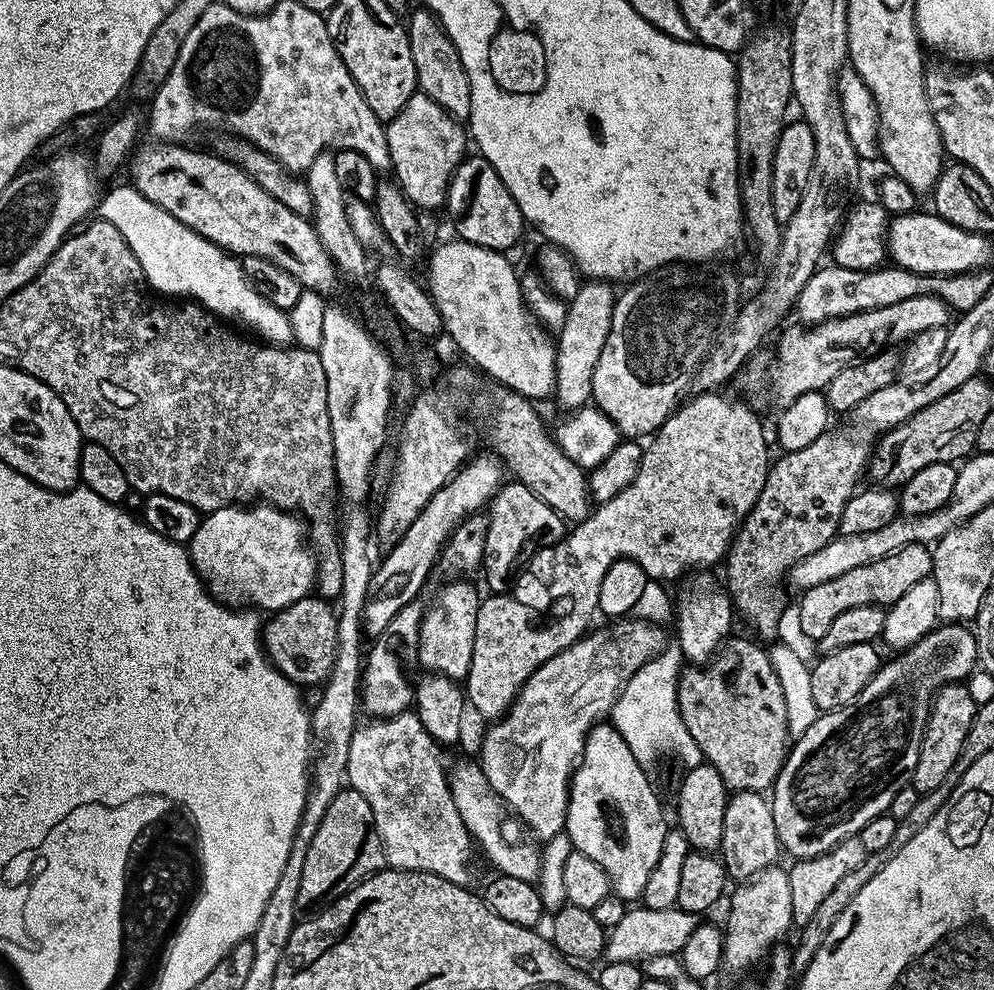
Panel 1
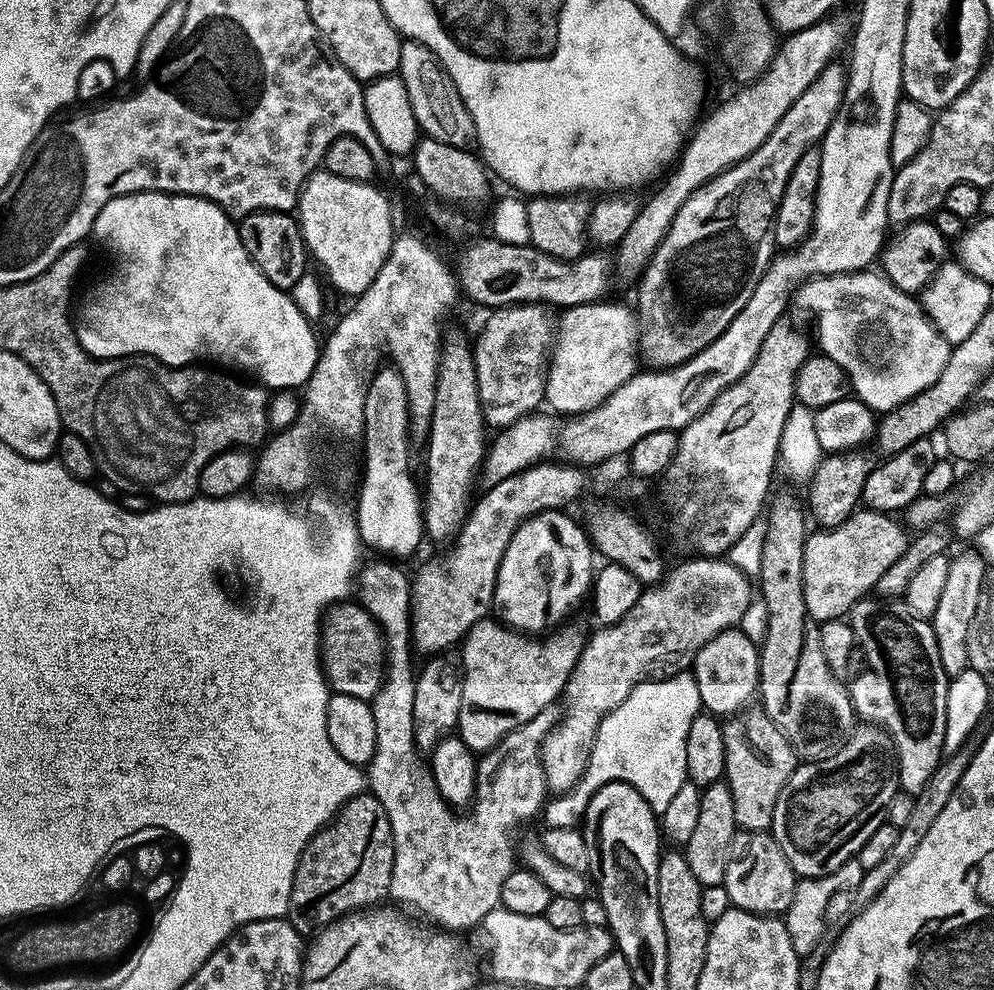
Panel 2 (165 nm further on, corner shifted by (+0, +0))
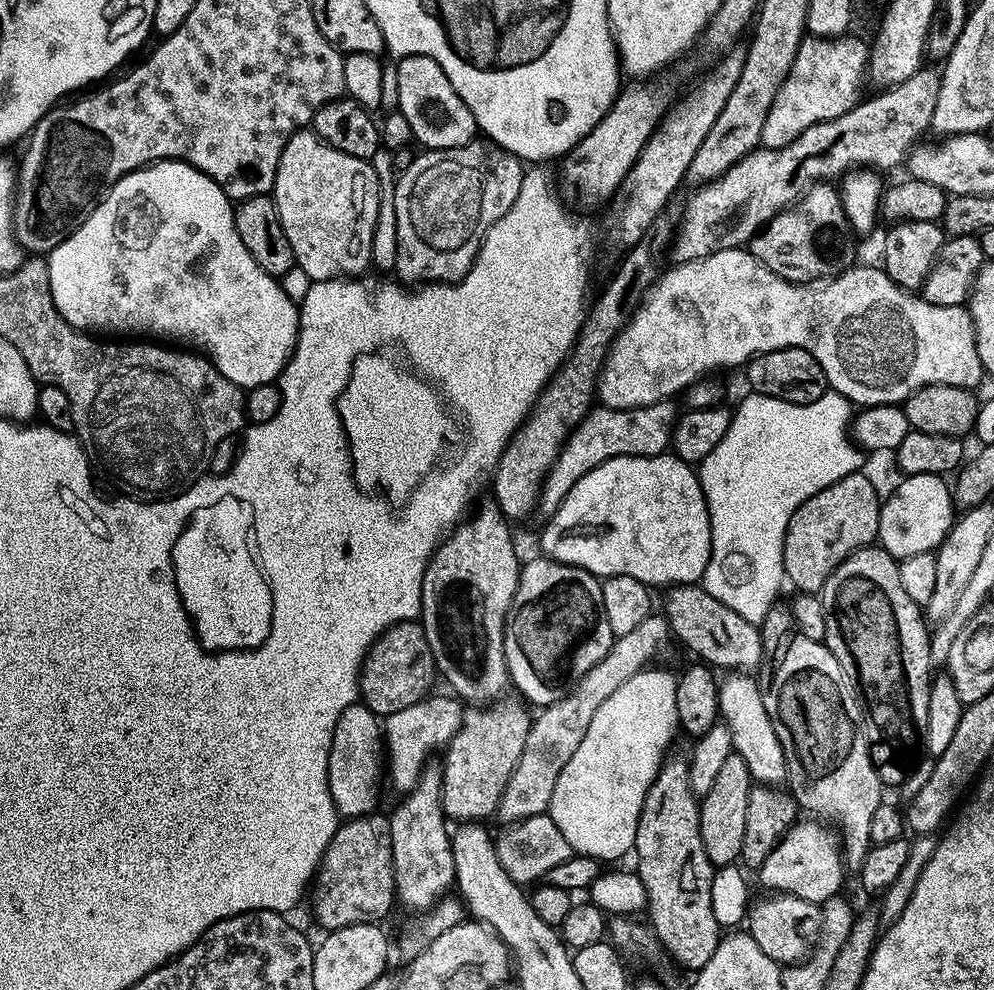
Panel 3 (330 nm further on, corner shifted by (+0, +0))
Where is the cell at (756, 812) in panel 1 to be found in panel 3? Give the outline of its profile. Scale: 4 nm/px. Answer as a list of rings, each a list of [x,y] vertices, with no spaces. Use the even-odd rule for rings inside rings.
[[[764,894],[761,900],[753,899],[746,913],[746,931],[758,942],[758,950],[762,954],[770,954],[770,958],[781,966],[798,964],[812,951],[820,933],[821,905],[787,894]]]

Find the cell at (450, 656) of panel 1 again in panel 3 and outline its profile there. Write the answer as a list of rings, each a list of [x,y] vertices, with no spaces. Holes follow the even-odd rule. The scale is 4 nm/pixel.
[[[439,763],[424,765],[418,782],[393,812],[390,812],[390,838],[392,839],[392,865],[396,879],[399,903],[408,908],[431,910],[444,892],[456,883],[454,854],[449,825],[444,815],[444,770]]]

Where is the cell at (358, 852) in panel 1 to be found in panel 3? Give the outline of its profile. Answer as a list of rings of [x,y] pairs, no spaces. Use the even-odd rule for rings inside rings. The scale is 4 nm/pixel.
[[[387,815],[353,816],[339,825],[334,838],[324,851],[318,875],[314,880],[316,893],[312,896],[312,912],[324,930],[333,932],[355,924],[380,924],[392,908],[392,900],[397,899],[396,879],[392,865],[392,839],[390,838],[390,819]]]

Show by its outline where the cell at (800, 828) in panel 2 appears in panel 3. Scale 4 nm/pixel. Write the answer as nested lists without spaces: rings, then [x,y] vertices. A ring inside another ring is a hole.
[[[812,822],[801,840],[780,839],[764,864],[760,865],[758,875],[765,889],[776,894],[797,896],[823,906],[841,891],[846,865],[842,859],[842,841],[831,827],[823,828],[823,823]]]

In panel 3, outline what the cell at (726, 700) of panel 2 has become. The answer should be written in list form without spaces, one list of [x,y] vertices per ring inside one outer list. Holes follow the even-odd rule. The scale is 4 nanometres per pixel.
[[[736,670],[719,681],[720,716],[728,725],[732,735],[735,755],[740,756],[750,770],[753,781],[761,785],[780,786],[788,779],[788,767],[783,754],[782,742],[775,734],[770,722],[770,714],[764,705],[764,692],[756,685],[755,675],[744,670]]]

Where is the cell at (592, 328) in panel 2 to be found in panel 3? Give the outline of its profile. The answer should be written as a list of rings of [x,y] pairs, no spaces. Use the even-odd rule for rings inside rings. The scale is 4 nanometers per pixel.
[[[747,247],[727,248],[718,254],[710,254],[706,258],[691,260],[685,264],[676,264],[668,273],[657,279],[656,283],[648,289],[643,300],[640,301],[635,312],[632,313],[624,329],[616,336],[608,350],[608,357],[604,360],[604,366],[600,370],[598,381],[598,400],[606,408],[641,408],[657,404],[659,400],[675,397],[675,392],[683,393],[701,378],[707,377],[707,372],[715,368],[736,368],[747,365],[753,356],[761,352],[773,352],[783,348],[801,348],[806,350],[822,366],[822,370],[828,379],[831,391],[838,395],[847,396],[853,405],[869,406],[875,404],[899,405],[908,399],[912,392],[924,388],[928,384],[949,384],[950,386],[965,387],[972,376],[972,364],[974,368],[974,337],[972,335],[972,317],[969,316],[967,307],[943,308],[926,302],[923,296],[913,294],[907,288],[890,287],[890,281],[883,267],[860,268],[853,266],[841,272],[840,275],[825,279],[823,282],[811,284],[795,284],[784,280],[778,274],[771,272],[758,258],[752,256]]]

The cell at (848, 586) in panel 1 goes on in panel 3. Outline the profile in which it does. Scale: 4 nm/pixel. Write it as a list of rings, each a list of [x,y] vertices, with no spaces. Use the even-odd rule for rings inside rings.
[[[859,470],[846,474],[838,482],[826,486],[818,494],[798,506],[788,523],[786,538],[784,539],[784,575],[800,591],[800,594],[816,594],[824,587],[826,578],[834,571],[851,552],[860,548],[867,548],[878,537],[878,526],[880,525],[881,497],[876,497],[877,485],[870,479],[864,478]]]

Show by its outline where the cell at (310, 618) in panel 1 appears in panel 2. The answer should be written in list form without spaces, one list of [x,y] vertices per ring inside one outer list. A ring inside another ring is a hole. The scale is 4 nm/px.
[[[359,602],[333,604],[325,611],[320,626],[320,662],[324,670],[324,679],[328,681],[328,687],[332,692],[350,694],[350,698],[362,698],[370,702],[384,685],[386,667],[384,634],[376,619]]]

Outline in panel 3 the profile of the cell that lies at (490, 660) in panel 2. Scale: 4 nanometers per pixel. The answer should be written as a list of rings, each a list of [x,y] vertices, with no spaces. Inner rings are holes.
[[[496,702],[491,706],[481,707],[472,716],[472,721],[468,718],[461,719],[460,729],[454,734],[454,738],[446,745],[443,753],[442,767],[444,770],[444,785],[442,786],[442,796],[444,798],[444,815],[456,822],[480,822],[497,811],[500,807],[500,799],[504,793],[506,782],[510,774],[518,766],[522,758],[522,746],[526,746],[526,734],[530,723],[529,709],[523,703],[504,704]]]

